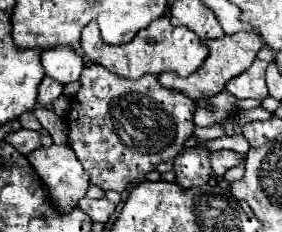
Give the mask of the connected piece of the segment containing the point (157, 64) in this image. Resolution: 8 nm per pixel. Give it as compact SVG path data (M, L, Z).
M168 16L152 20L152 24L144 30L140 30L128 44L124 46L112 46L100 40L100 32L96 24L88 24L82 30L80 46L84 54L96 62L108 68L110 72L122 76L122 78L140 78L144 74L162 74L162 72L176 72L180 76L190 76L196 72L206 56L208 56L208 46L188 28L184 26L172 26Z

